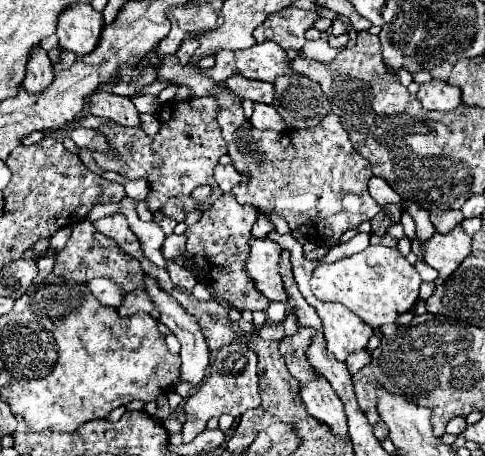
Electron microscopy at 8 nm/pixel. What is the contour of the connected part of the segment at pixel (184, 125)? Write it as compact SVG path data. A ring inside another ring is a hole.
M192 97L186 101L162 105L158 113L160 131L154 137L148 137L140 127L122 127L108 121L100 125L96 131L102 131L108 143L112 143L116 151L120 151L120 159L108 159L108 155L92 157L102 169L116 171L122 177L130 179L146 179L150 187L146 195L148 211L162 211L164 215L176 221L184 221L186 215L198 207L198 203L192 201L192 191L196 187L210 185L210 201L216 201L222 195L220 187L216 187L212 173L218 165L218 159L228 153L228 147L222 139L220 125L216 123L216 113L218 103L214 97Z

